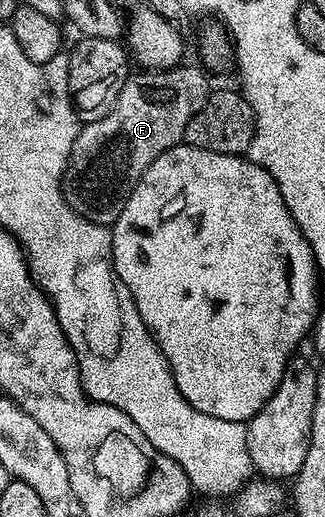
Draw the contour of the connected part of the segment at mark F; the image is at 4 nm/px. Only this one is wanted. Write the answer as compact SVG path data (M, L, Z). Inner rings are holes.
M182 64L172 66L169 70L137 73L134 73L123 84L107 116L94 122L84 123L78 129L77 139L69 153L65 179L61 181L61 190L65 193L69 207L79 216L100 226L112 227L127 196L132 192L135 183L143 176L143 172L163 151L170 150L184 139L187 120L195 112L199 112L199 108L205 103L207 97L207 89L205 90L207 74L200 65Z

